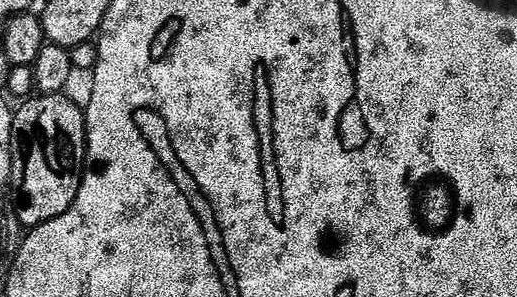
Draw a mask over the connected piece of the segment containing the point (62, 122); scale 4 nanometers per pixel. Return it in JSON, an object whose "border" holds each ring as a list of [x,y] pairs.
{"border":[[[38,95],[17,114],[16,125],[26,136],[26,162],[21,162],[22,193],[26,198],[18,205],[18,217],[26,227],[43,225],[64,215],[76,203],[76,195],[82,186],[82,178],[88,168],[88,146],[86,144],[86,115],[83,106],[58,95]]]}

